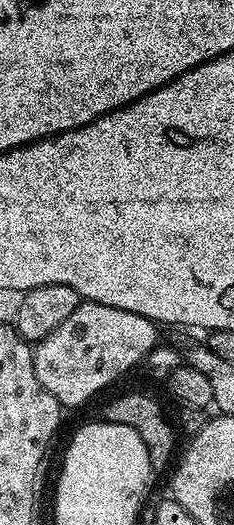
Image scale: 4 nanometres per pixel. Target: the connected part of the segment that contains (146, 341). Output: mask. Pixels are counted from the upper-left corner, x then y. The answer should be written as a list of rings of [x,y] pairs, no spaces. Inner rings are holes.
[[[83,300],[51,336],[36,343],[33,351],[35,376],[39,376],[39,384],[43,384],[62,407],[81,406],[128,370],[137,370],[148,353],[159,345],[157,330],[158,323],[135,312]]]

